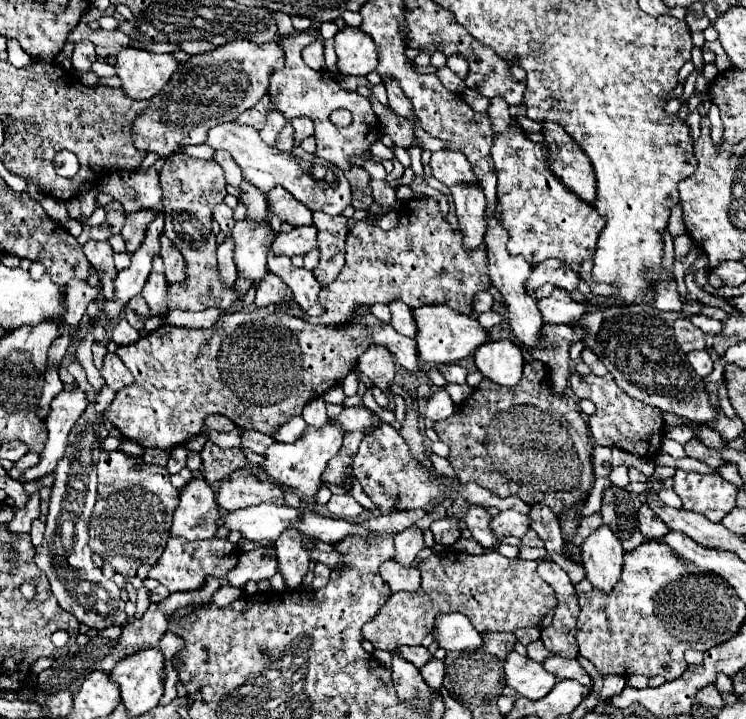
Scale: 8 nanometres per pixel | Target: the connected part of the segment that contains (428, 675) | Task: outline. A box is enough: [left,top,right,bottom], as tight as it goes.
[420,658,444,690]

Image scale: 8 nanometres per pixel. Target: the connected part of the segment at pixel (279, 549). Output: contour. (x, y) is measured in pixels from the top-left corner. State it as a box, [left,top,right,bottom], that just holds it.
[274,530,310,590]

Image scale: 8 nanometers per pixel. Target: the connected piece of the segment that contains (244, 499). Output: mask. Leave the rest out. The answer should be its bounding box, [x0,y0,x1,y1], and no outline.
[218,476,284,512]

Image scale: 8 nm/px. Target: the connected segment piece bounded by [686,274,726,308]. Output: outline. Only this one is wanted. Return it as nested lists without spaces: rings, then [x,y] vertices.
[[[686,274],[686,300],[688,302],[694,302],[694,300],[700,300],[702,304],[708,304],[708,306],[716,306],[716,308],[726,308],[726,300],[720,300],[720,298],[714,298],[710,294],[706,294],[704,290],[698,288],[698,284],[694,282],[694,274]]]

